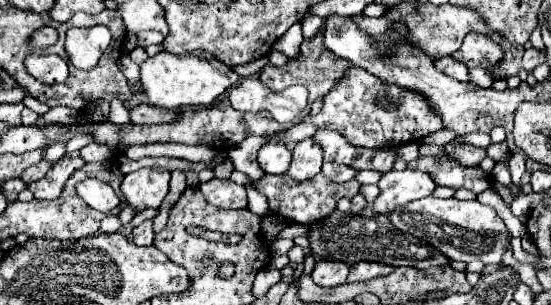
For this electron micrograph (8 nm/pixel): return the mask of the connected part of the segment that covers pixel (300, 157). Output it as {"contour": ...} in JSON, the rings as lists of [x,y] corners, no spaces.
{"contour":[[[302,140],[292,150],[292,162],[290,162],[286,176],[302,182],[302,180],[316,176],[320,172],[320,168],[322,168],[320,146],[312,144],[312,140]]]}

